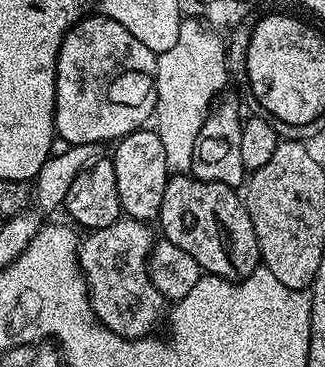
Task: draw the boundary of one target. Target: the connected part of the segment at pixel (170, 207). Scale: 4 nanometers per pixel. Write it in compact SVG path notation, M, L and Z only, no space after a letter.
M172 175L166 183L166 195L162 195L162 211L158 218L158 229L160 225L164 232L161 233L163 240L174 243L174 247L182 247L182 251L196 260L205 274L224 277L228 281L242 281L262 265L258 235L245 198L236 193L239 192L231 185L200 181L191 175Z

